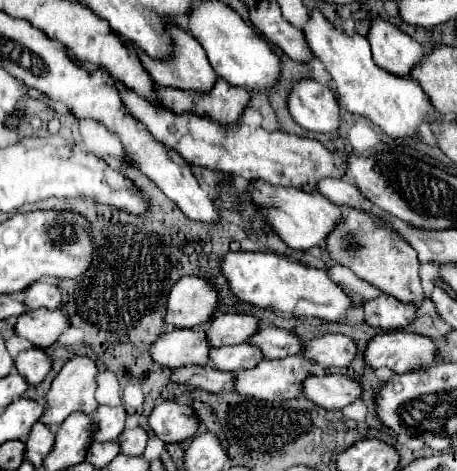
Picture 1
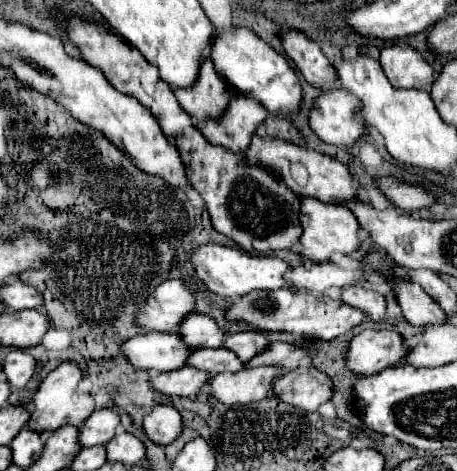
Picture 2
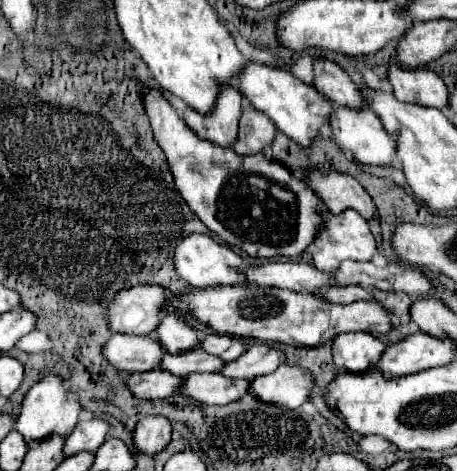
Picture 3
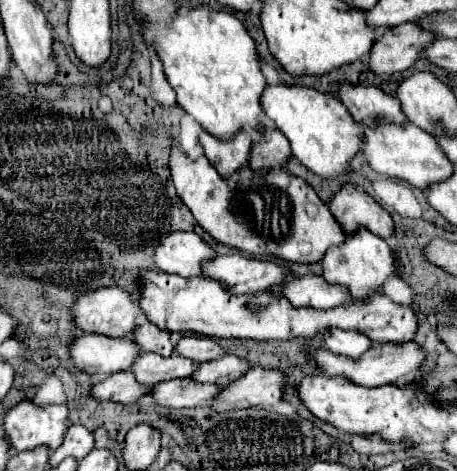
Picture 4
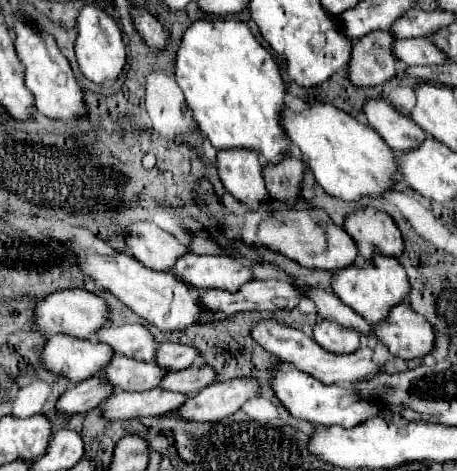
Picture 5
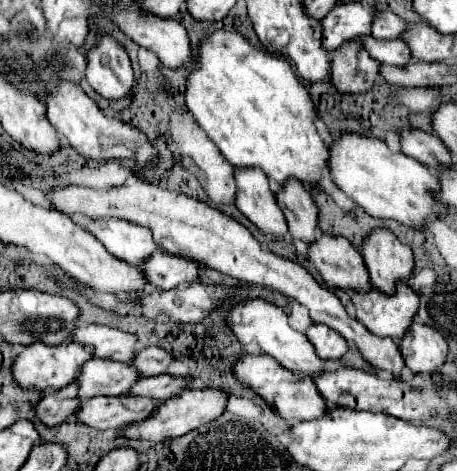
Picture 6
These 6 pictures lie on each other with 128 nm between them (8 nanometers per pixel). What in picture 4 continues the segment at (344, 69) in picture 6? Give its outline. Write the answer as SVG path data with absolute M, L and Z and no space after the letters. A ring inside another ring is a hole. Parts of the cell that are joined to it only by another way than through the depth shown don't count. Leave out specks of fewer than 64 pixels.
M406 22L386 30L370 52L370 70L376 74L396 74L408 70L436 40L434 32L424 30L416 22Z

